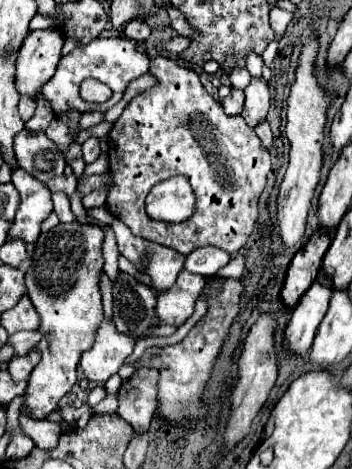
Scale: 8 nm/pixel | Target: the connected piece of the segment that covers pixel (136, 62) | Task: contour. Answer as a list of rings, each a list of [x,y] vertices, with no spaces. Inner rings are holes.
[[[98,37],[92,43],[88,43],[84,47],[76,47],[72,53],[64,55],[60,59],[60,63],[58,63],[58,69],[56,69],[54,77],[48,83],[44,83],[44,87],[40,89],[40,95],[50,103],[56,117],[60,117],[60,115],[64,115],[68,111],[80,111],[80,113],[94,111],[94,109],[108,111],[124,95],[124,89],[128,87],[128,83],[138,79],[140,75],[148,73],[148,67],[150,67],[150,59],[136,41],[126,39],[126,37],[110,37],[110,39]],[[88,77],[106,83],[112,89],[112,97],[108,101],[104,101],[104,103],[98,103],[98,105],[86,103],[80,97],[78,89],[80,89],[80,83],[84,79],[88,79]]]

